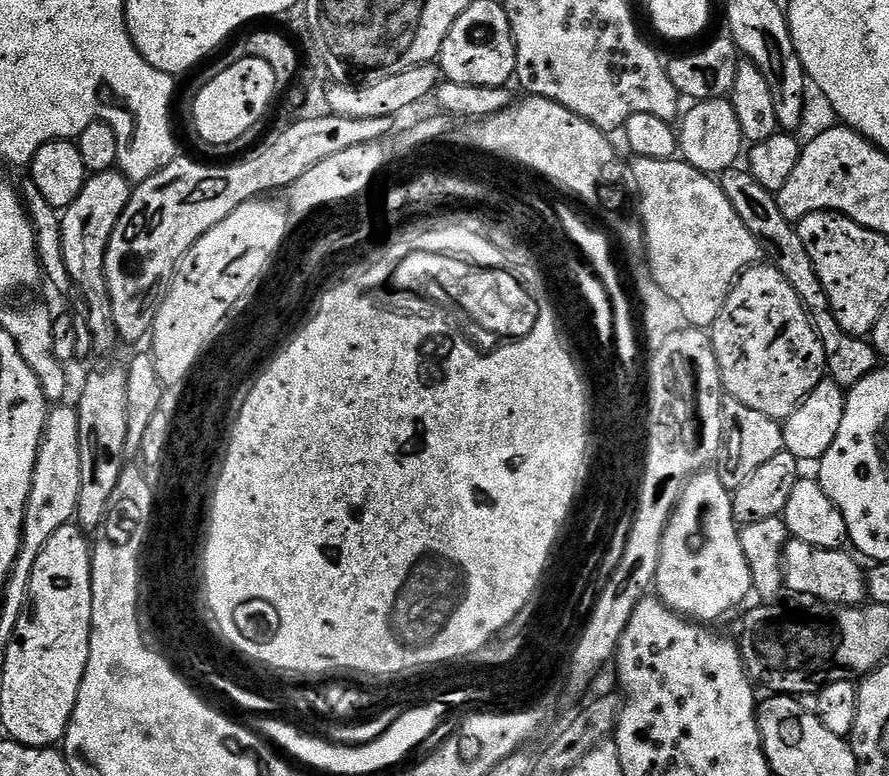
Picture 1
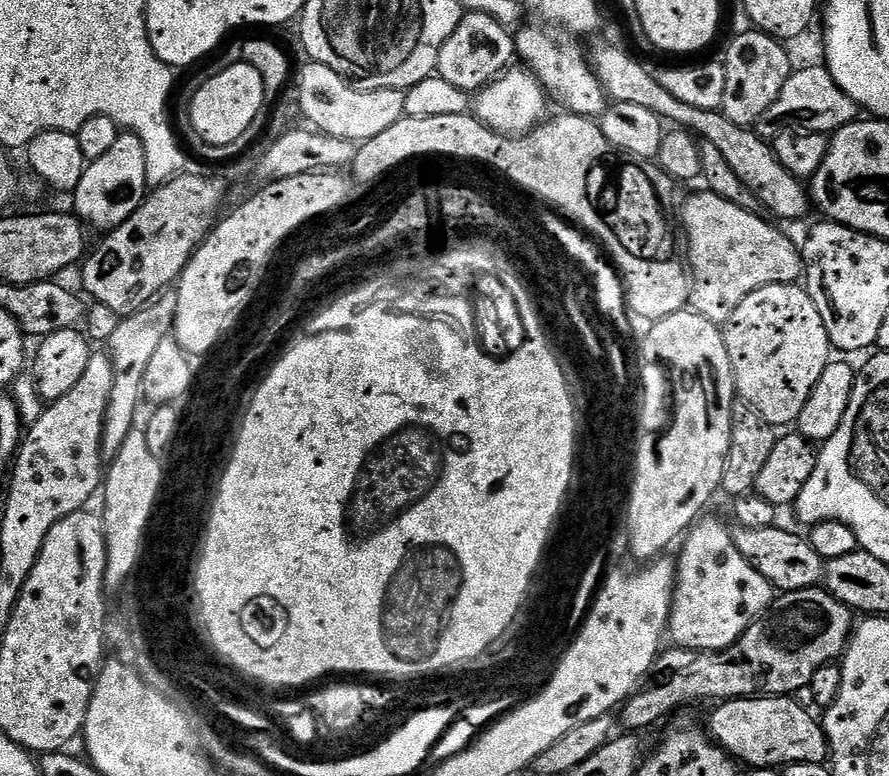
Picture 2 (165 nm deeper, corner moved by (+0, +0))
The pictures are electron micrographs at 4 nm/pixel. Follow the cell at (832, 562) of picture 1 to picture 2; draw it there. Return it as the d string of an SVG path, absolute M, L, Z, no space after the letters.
M737 527L734 535L742 558L746 558L746 562L750 562L750 566L754 566L754 570L758 570L758 574L766 577L773 589L781 593L817 587L824 578L825 560L816 553L812 543L805 537L803 540L802 537L795 536L794 533L787 532L786 529L780 527Z

